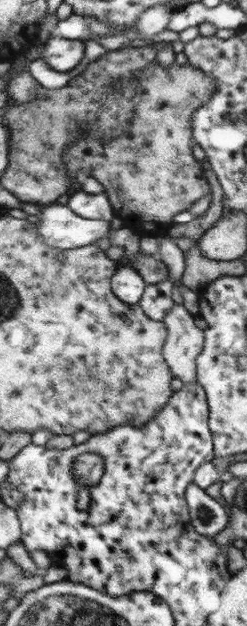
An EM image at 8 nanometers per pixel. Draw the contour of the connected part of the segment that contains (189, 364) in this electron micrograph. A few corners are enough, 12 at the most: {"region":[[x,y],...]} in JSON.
{"region":[[184,304],[165,320],[166,359],[184,385],[199,384],[204,330]]}

